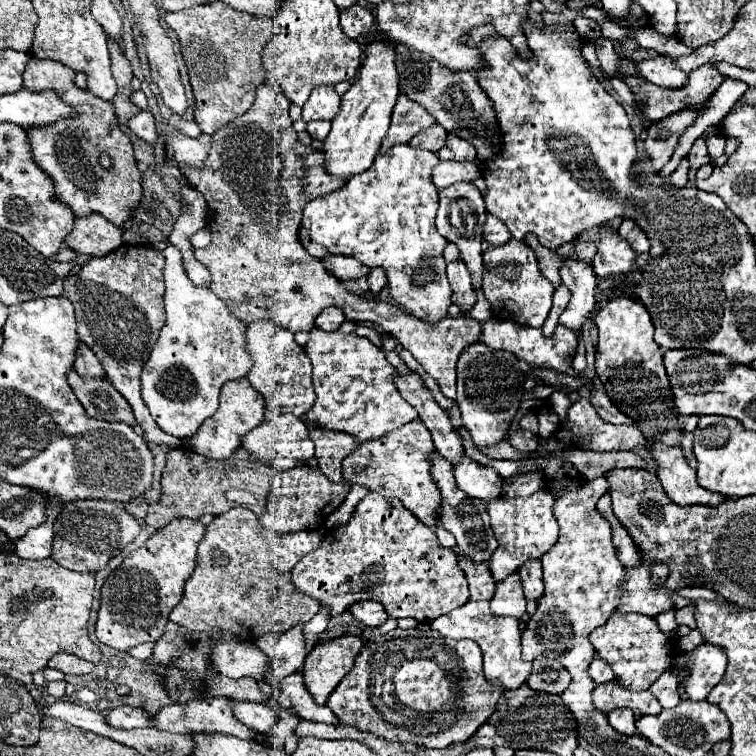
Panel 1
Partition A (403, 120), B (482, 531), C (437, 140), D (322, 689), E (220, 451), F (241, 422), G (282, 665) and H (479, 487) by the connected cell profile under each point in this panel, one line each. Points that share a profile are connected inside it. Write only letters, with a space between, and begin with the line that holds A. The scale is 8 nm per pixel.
A
B
C
D
E F
G
H

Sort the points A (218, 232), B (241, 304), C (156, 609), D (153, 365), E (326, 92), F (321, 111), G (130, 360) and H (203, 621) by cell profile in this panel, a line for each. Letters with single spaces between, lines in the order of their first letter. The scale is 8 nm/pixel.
A B
C
D
E F
G
H

